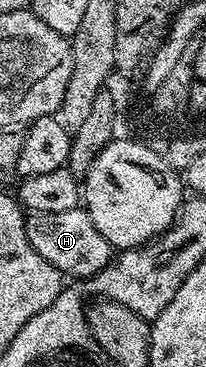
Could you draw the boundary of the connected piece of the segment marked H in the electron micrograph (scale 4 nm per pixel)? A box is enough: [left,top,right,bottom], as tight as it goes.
[24,207,114,278]

